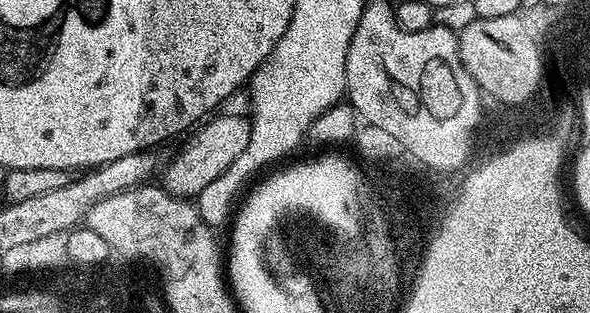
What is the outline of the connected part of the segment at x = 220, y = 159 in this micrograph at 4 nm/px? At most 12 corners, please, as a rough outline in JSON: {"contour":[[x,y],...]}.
{"contour":[[247,115],[205,119],[163,165],[164,191],[199,197],[242,154]]}

